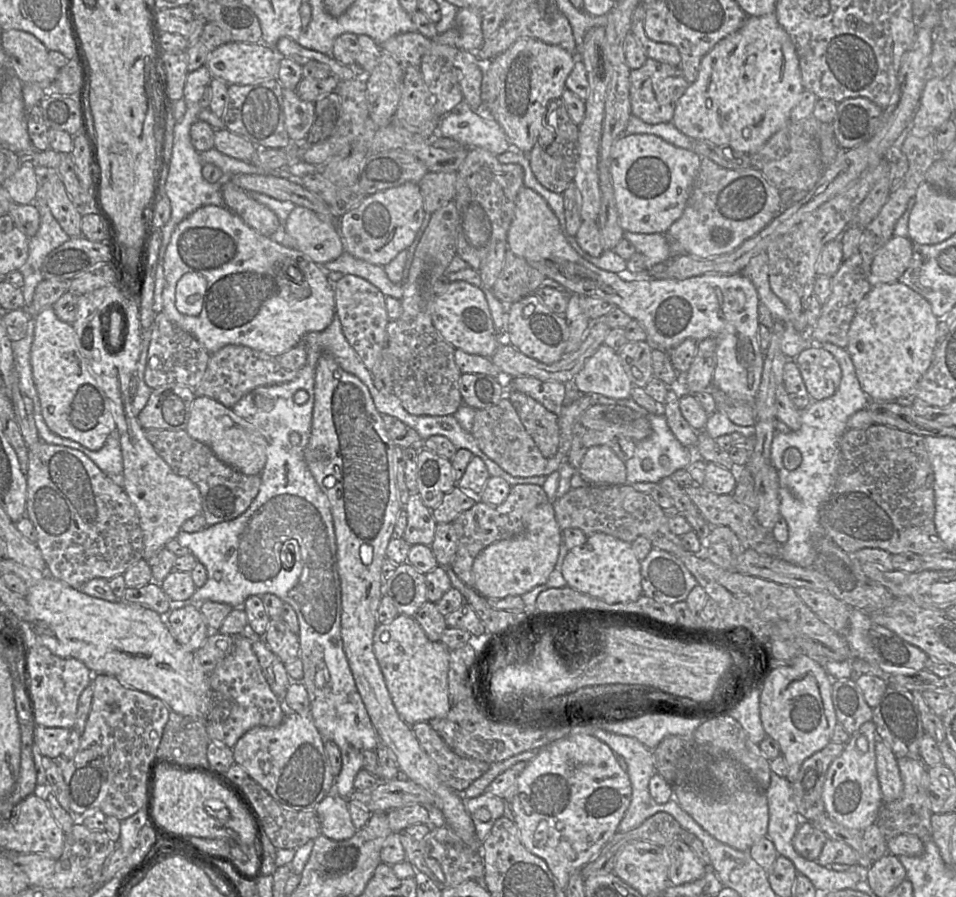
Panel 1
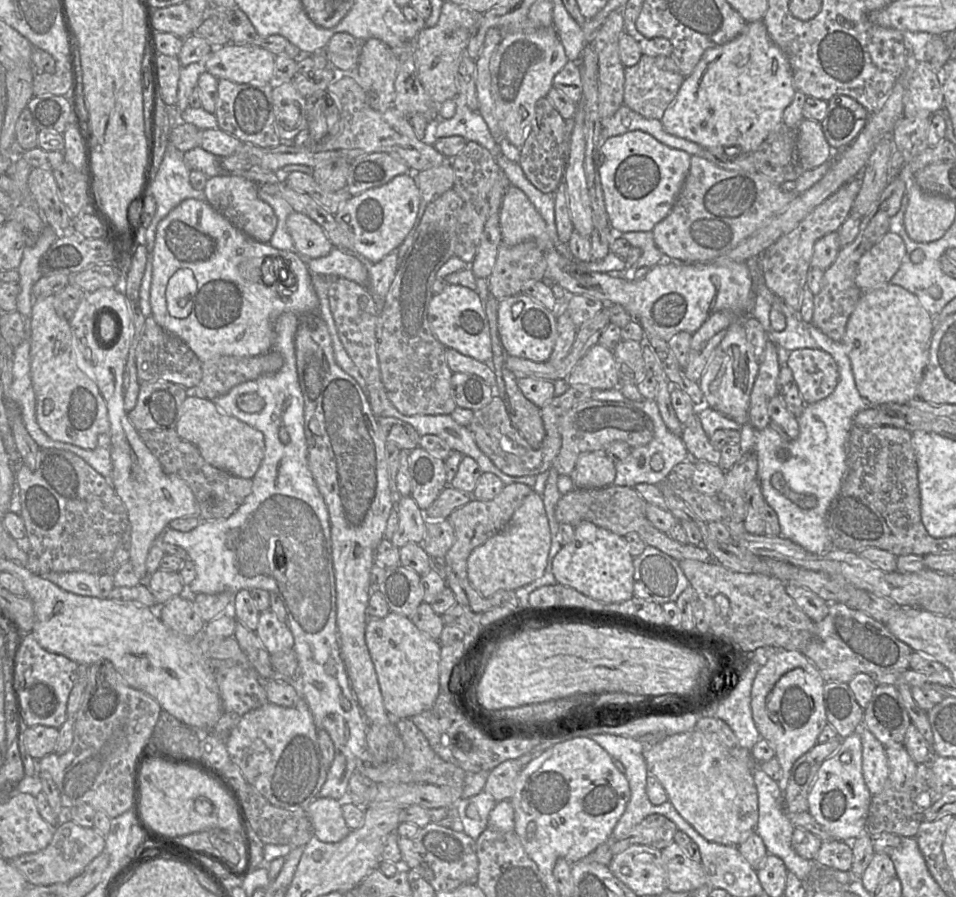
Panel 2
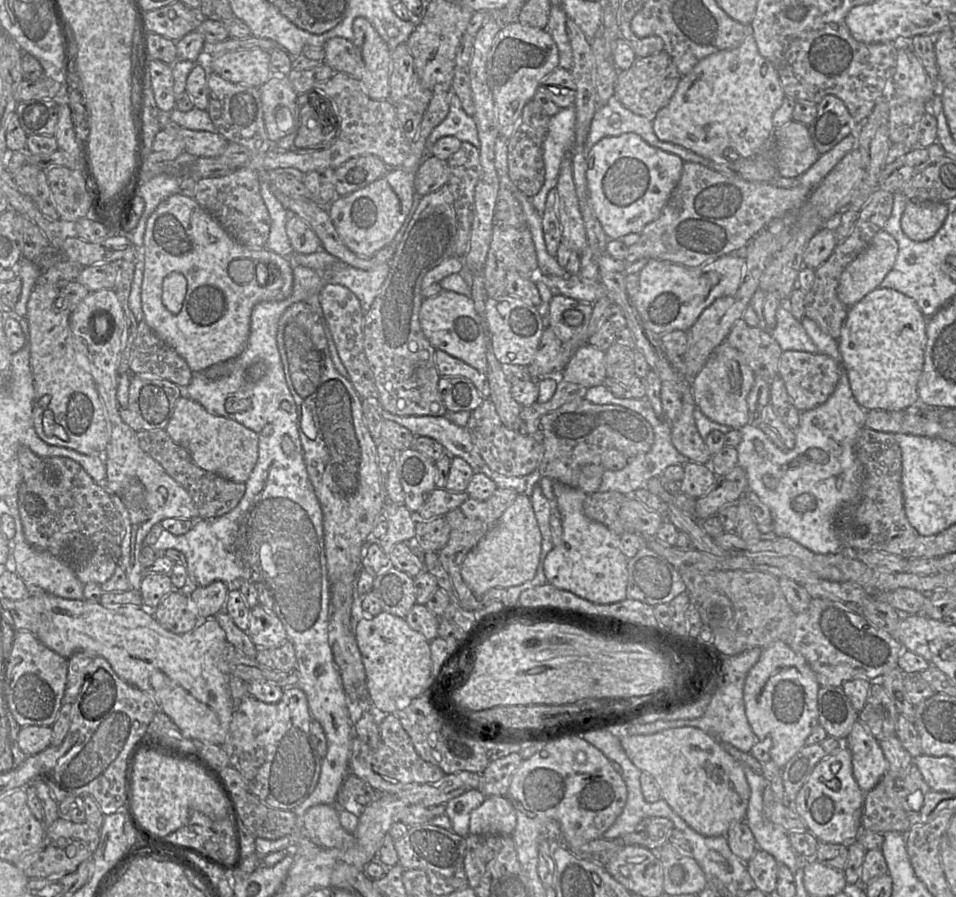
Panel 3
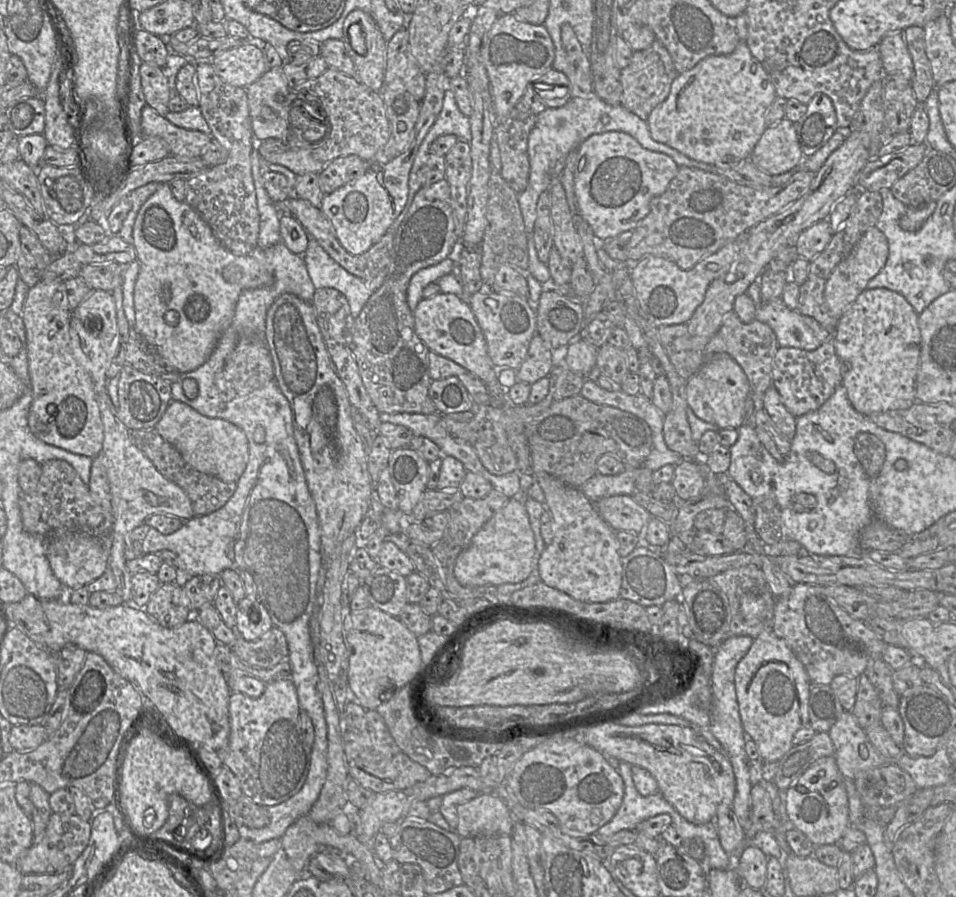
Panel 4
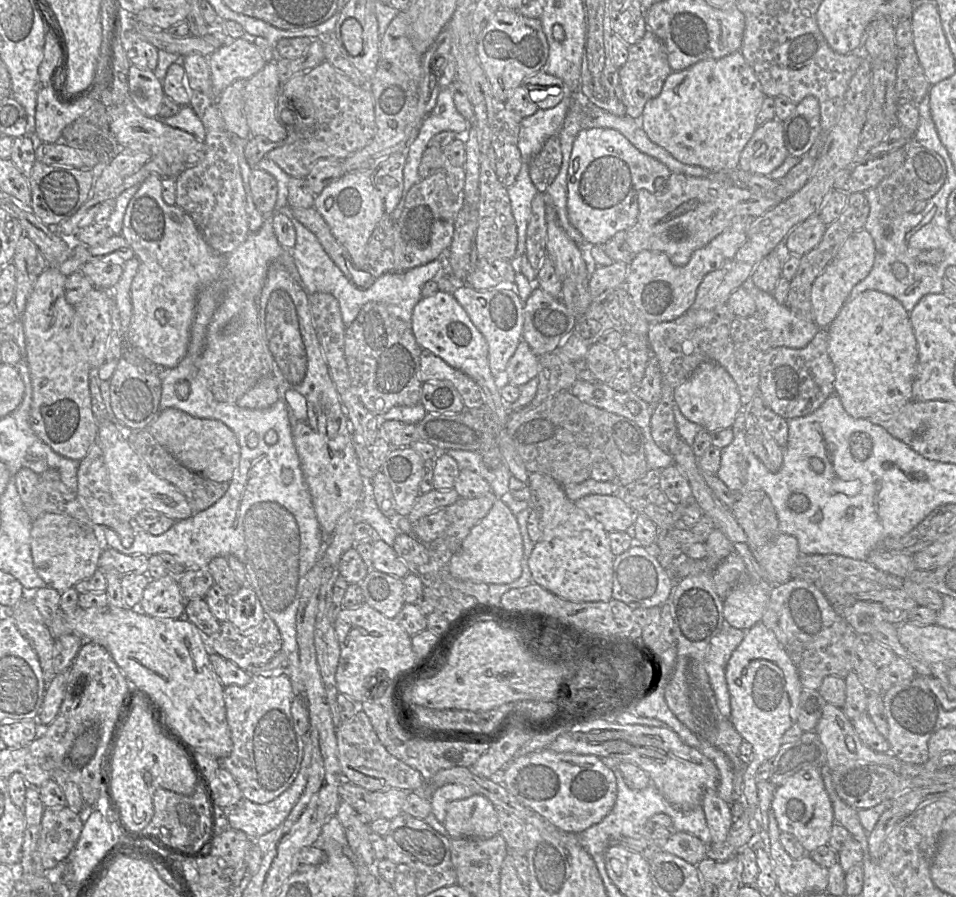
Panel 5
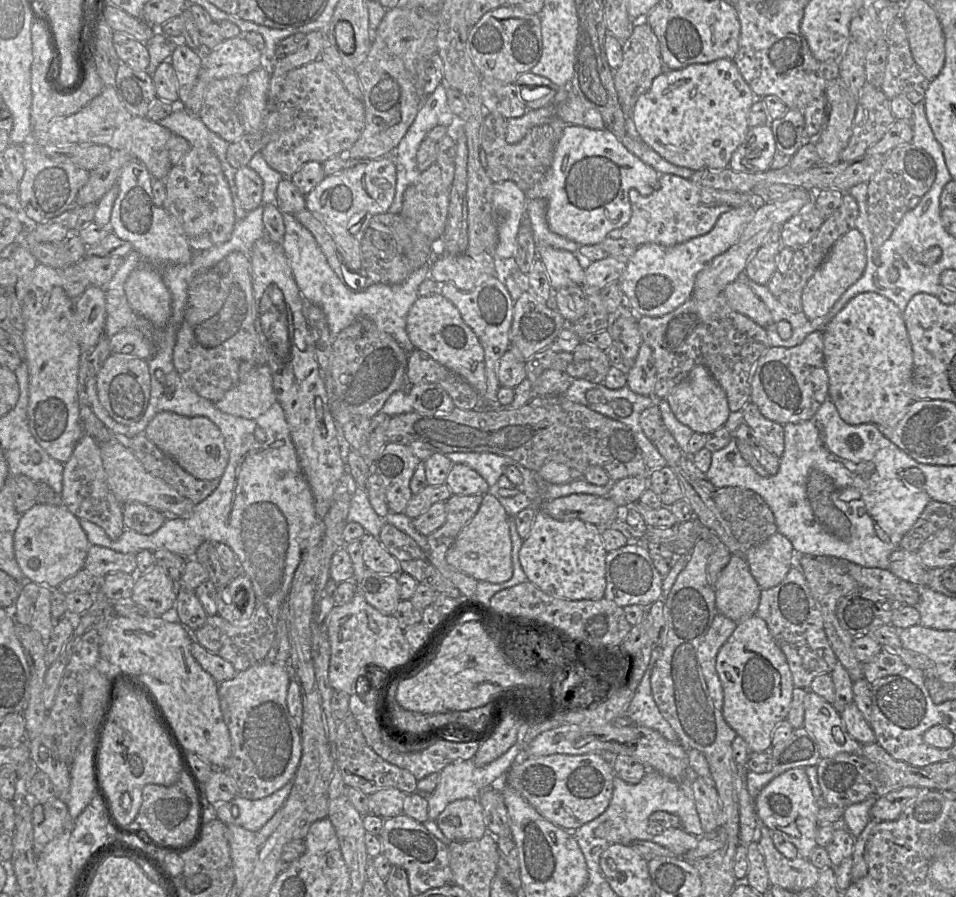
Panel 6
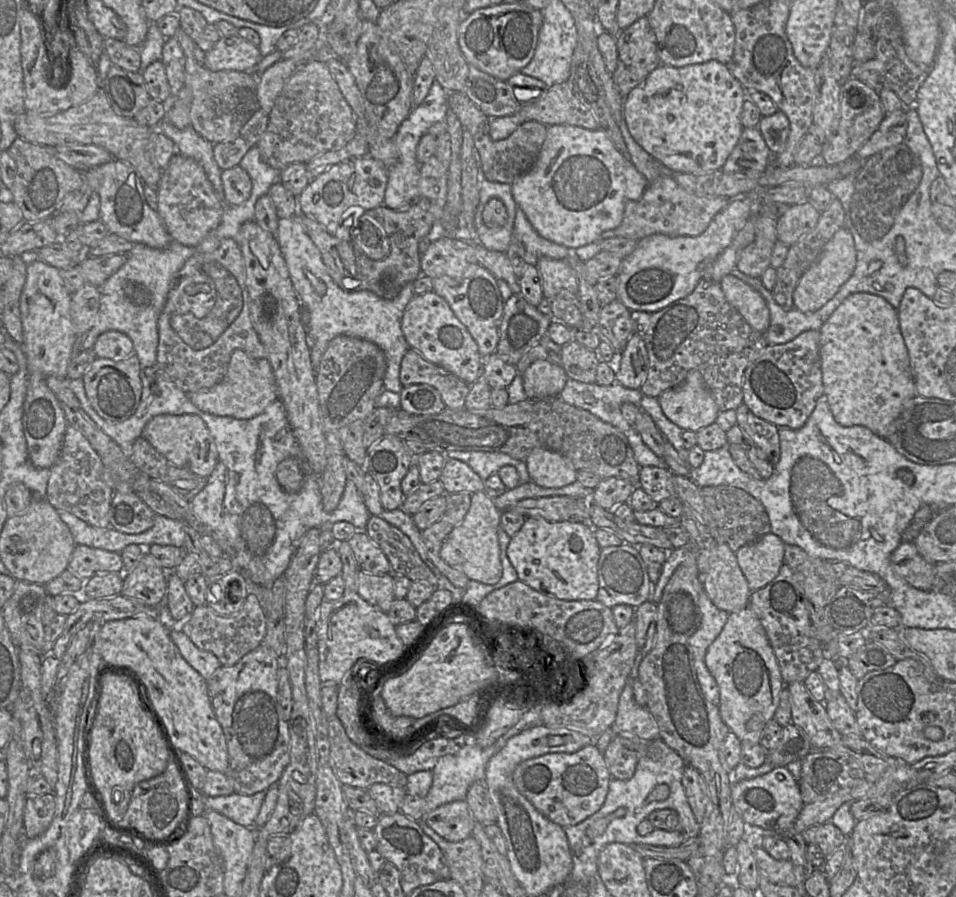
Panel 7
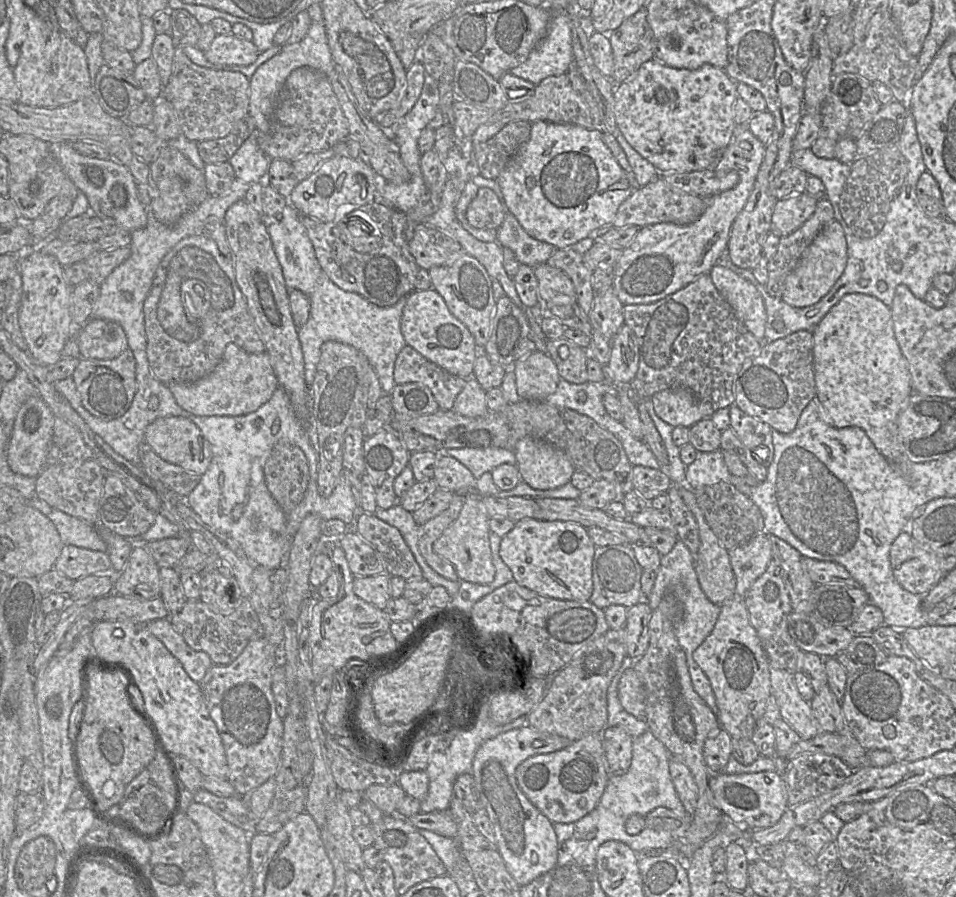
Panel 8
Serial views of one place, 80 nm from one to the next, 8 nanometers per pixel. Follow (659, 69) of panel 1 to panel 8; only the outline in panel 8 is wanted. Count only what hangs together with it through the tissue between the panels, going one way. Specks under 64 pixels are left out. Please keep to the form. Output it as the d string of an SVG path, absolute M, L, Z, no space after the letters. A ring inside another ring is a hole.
M646 7L640 9L615 30L605 30L603 32L612 47L613 52L613 74L611 80L615 85L619 85L631 78L640 66L654 59L653 33L647 21Z

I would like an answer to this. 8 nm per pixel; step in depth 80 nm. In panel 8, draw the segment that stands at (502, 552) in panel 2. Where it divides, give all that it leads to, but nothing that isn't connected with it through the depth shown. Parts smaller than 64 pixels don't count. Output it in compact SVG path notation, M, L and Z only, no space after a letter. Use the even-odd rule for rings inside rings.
M478 492L469 493L457 519L433 544L435 553L453 565L460 581L489 584L494 579L495 567L489 540L489 518Z

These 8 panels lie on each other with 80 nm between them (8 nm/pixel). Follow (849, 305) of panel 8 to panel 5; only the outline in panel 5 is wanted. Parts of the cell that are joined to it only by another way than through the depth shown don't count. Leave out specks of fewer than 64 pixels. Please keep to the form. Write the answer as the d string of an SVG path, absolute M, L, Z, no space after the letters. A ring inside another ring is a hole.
M863 291L844 304L827 332L828 354L835 369L834 392L850 416L870 420L877 415L892 415L914 400L918 346L909 312L900 301L880 291Z

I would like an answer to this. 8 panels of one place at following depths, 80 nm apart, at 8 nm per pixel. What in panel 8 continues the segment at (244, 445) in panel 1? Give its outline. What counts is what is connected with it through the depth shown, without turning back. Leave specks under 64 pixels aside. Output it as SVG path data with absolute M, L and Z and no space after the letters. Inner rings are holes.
M165 417L155 420L145 429L144 442L164 461L199 476L206 472L212 459L210 445L201 430L185 417Z

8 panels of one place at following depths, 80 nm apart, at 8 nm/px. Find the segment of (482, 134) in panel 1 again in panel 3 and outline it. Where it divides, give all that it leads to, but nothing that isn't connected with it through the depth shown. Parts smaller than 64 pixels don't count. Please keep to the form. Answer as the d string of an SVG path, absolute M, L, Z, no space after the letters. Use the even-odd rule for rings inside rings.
M453 92L450 93L447 117L432 130L426 140L426 156L431 154L431 148L438 139L449 135L479 147L476 123L473 117L464 111L460 99Z

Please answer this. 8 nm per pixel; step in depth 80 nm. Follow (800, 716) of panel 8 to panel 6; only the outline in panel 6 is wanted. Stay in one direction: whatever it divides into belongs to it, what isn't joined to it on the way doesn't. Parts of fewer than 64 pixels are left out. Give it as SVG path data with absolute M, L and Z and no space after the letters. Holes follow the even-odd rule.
M807 691L804 705L803 728L815 738L821 758L832 758L840 753L858 753L861 743L849 735L832 704Z

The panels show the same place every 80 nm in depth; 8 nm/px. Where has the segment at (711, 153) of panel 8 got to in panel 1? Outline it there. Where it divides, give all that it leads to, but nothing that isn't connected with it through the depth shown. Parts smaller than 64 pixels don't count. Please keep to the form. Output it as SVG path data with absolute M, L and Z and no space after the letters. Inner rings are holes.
M775 13L760 17L747 16L743 25L736 32L720 41L702 58L698 77L689 84L685 93L678 100L671 122L681 133L691 139L708 141L716 146L728 147L740 153L750 154L758 150L773 134L790 122L791 111L798 104L804 90L795 45L789 34L779 24Z

